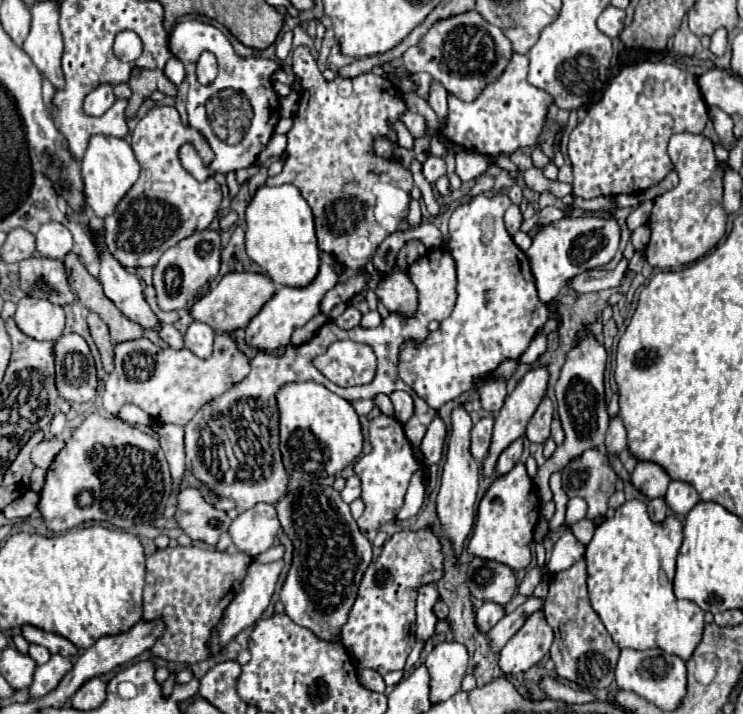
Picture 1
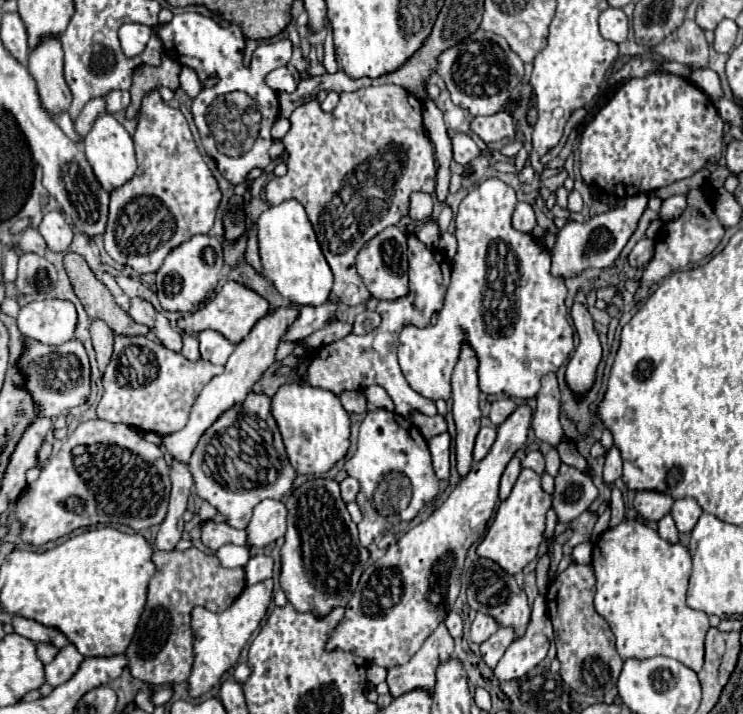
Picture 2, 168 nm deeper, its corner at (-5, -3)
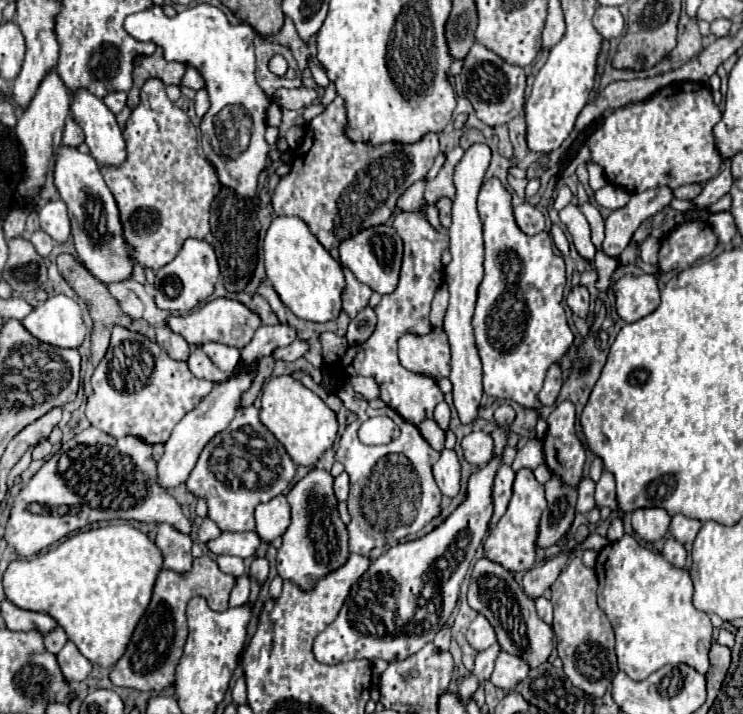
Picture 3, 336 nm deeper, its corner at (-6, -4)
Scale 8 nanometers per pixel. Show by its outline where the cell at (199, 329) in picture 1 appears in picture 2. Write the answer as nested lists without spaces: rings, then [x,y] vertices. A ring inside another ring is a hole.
[[[201,331],[199,343],[201,343],[201,357],[215,365],[225,365],[229,355],[235,351],[235,345],[217,331]]]

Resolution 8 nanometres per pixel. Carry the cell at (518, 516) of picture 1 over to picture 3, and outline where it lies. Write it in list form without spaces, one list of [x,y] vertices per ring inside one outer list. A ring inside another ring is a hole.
[[[520,470],[516,472],[514,480],[514,494],[508,504],[506,514],[498,520],[494,528],[490,528],[486,540],[484,540],[484,556],[492,562],[498,562],[510,572],[522,572],[530,570],[536,562],[536,540],[538,540],[538,524],[540,516],[546,508],[546,498],[544,498],[544,486],[534,478],[532,470]]]

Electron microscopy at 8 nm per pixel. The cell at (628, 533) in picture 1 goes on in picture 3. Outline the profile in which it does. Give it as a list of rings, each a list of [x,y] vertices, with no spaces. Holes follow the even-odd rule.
[[[630,534],[598,552],[598,606],[616,632],[618,666],[632,680],[644,680],[664,664],[684,662],[706,674],[712,642],[712,622],[692,606],[692,578],[686,568],[672,566],[660,552],[652,552]]]

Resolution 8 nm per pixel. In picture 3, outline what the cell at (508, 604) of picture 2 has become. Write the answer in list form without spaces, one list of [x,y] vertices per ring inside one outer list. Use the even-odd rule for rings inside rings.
[[[480,558],[470,574],[470,586],[468,586],[468,604],[476,612],[488,618],[488,622],[494,626],[498,642],[502,650],[514,656],[522,656],[530,668],[536,668],[538,664],[546,662],[552,652],[552,628],[538,618],[538,612],[534,608],[534,600],[526,596],[520,584],[516,584],[514,574],[502,568],[496,562],[490,562],[488,558]]]

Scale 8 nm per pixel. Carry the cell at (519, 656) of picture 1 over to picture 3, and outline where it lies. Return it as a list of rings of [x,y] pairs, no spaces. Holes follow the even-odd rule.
[[[500,652],[496,658],[496,668],[492,672],[490,682],[502,690],[512,690],[520,680],[524,680],[530,672],[530,666],[520,658],[508,652]]]

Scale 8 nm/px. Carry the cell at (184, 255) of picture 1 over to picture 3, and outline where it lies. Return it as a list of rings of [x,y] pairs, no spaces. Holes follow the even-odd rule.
[[[190,238],[184,242],[178,256],[156,272],[156,284],[154,284],[156,306],[172,312],[190,312],[208,300],[208,296],[214,292],[218,276],[220,276],[220,266],[214,248],[204,240]]]

